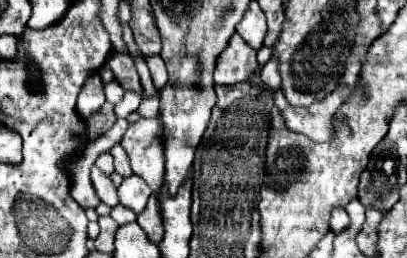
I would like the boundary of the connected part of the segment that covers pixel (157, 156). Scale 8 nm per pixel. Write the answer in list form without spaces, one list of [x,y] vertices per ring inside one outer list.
[[[139,119],[129,125],[121,139],[121,147],[129,157],[133,173],[155,193],[161,189],[165,175],[165,155],[159,133],[161,125],[157,119]]]

